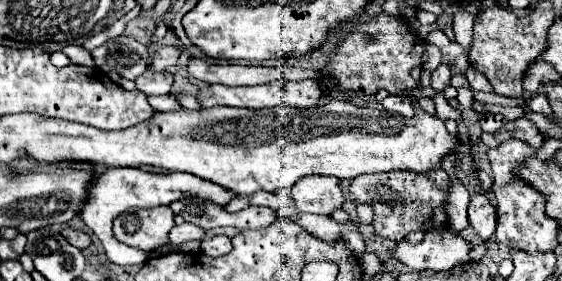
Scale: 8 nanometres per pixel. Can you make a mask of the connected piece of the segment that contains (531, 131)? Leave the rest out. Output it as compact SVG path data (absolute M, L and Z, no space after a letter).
M530 119L508 121L508 125L504 125L498 133L494 133L494 135L492 133L484 133L482 135L482 141L488 147L498 147L506 139L520 139L520 141L528 143L530 147L540 147L544 143L544 135L538 131L538 127Z

